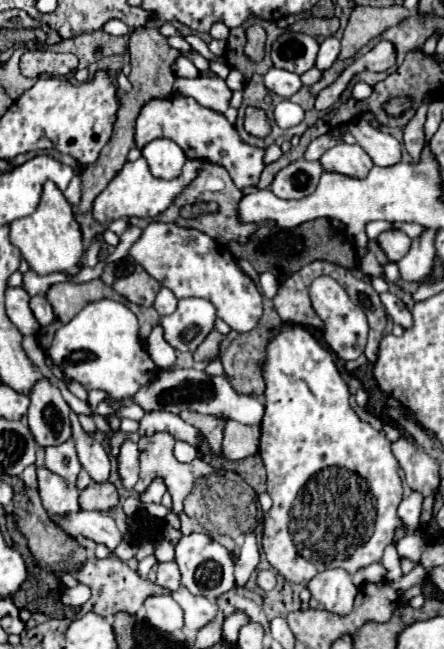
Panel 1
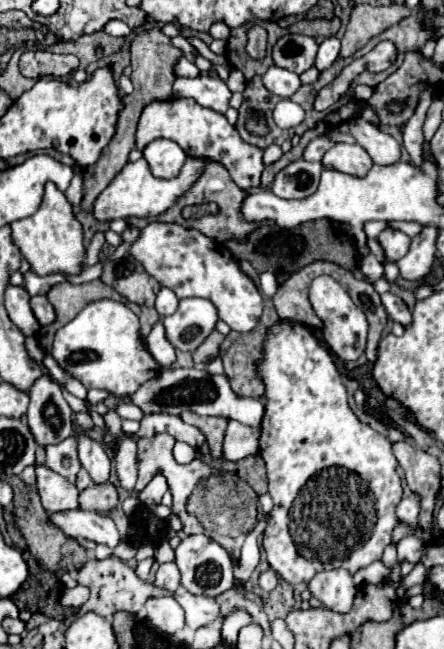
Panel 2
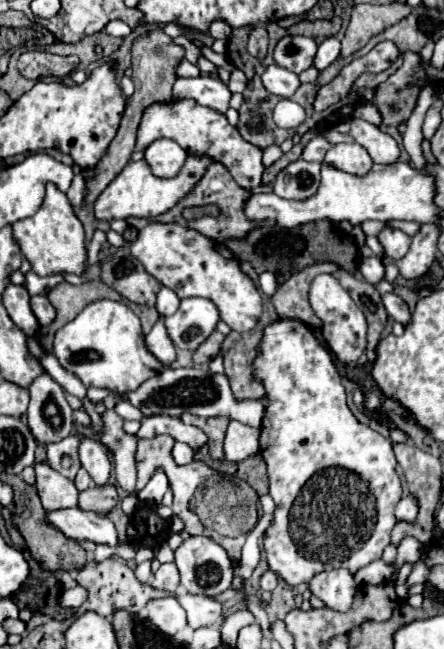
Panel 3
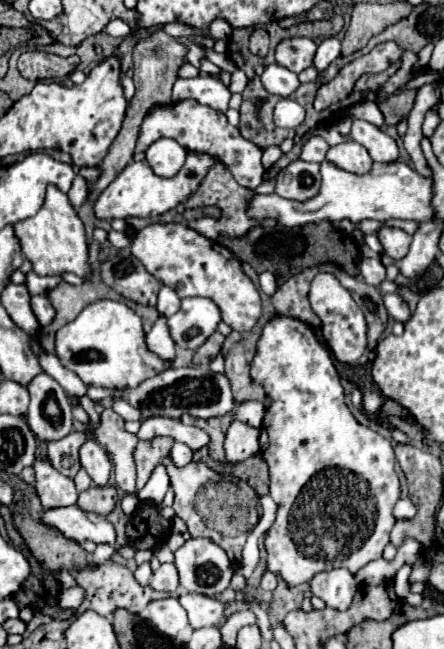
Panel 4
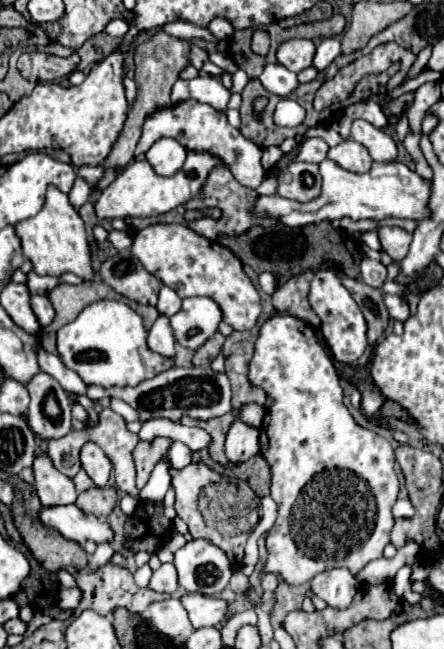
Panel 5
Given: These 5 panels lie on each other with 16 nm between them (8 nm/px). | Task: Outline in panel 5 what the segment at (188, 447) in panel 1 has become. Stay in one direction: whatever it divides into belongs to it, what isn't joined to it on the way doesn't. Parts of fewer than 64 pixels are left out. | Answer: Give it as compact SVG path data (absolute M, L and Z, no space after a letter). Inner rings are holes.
M174 442L172 448L168 450L168 460L172 462L174 468L184 468L184 466L188 466L192 462L192 450L186 444Z

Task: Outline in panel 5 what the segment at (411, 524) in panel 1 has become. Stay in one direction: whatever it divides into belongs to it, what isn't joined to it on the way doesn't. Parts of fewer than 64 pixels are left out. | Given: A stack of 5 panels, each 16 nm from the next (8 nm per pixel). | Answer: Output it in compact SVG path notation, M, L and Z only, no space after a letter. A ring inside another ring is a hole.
M400 498L398 502L396 502L396 506L394 506L394 516L396 518L412 518L414 516L414 506L412 506L412 502L408 500L408 498Z

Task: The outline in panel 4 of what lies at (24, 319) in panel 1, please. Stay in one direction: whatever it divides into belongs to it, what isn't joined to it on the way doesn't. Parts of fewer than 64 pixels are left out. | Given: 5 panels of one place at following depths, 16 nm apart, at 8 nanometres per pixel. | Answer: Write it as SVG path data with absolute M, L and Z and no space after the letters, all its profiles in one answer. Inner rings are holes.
M8 284L2 292L2 304L18 328L30 336L36 336L40 324L30 308L30 294L24 284Z

